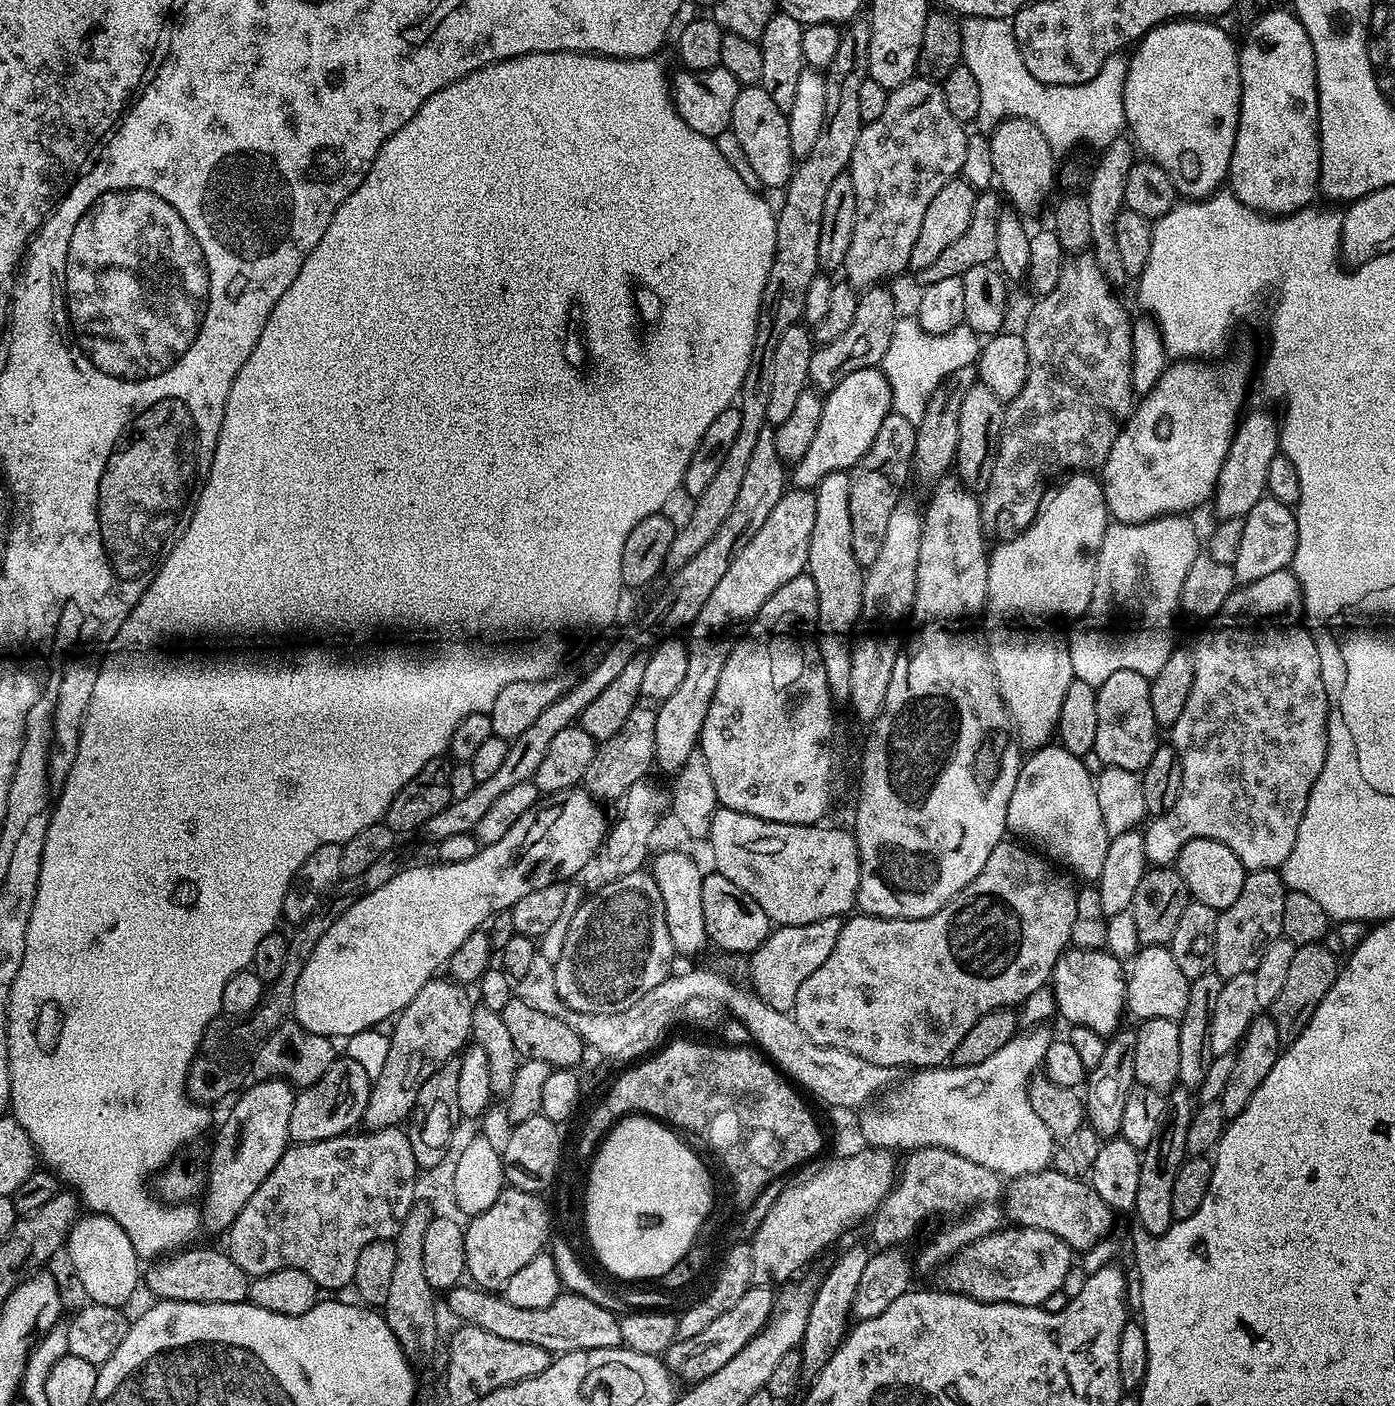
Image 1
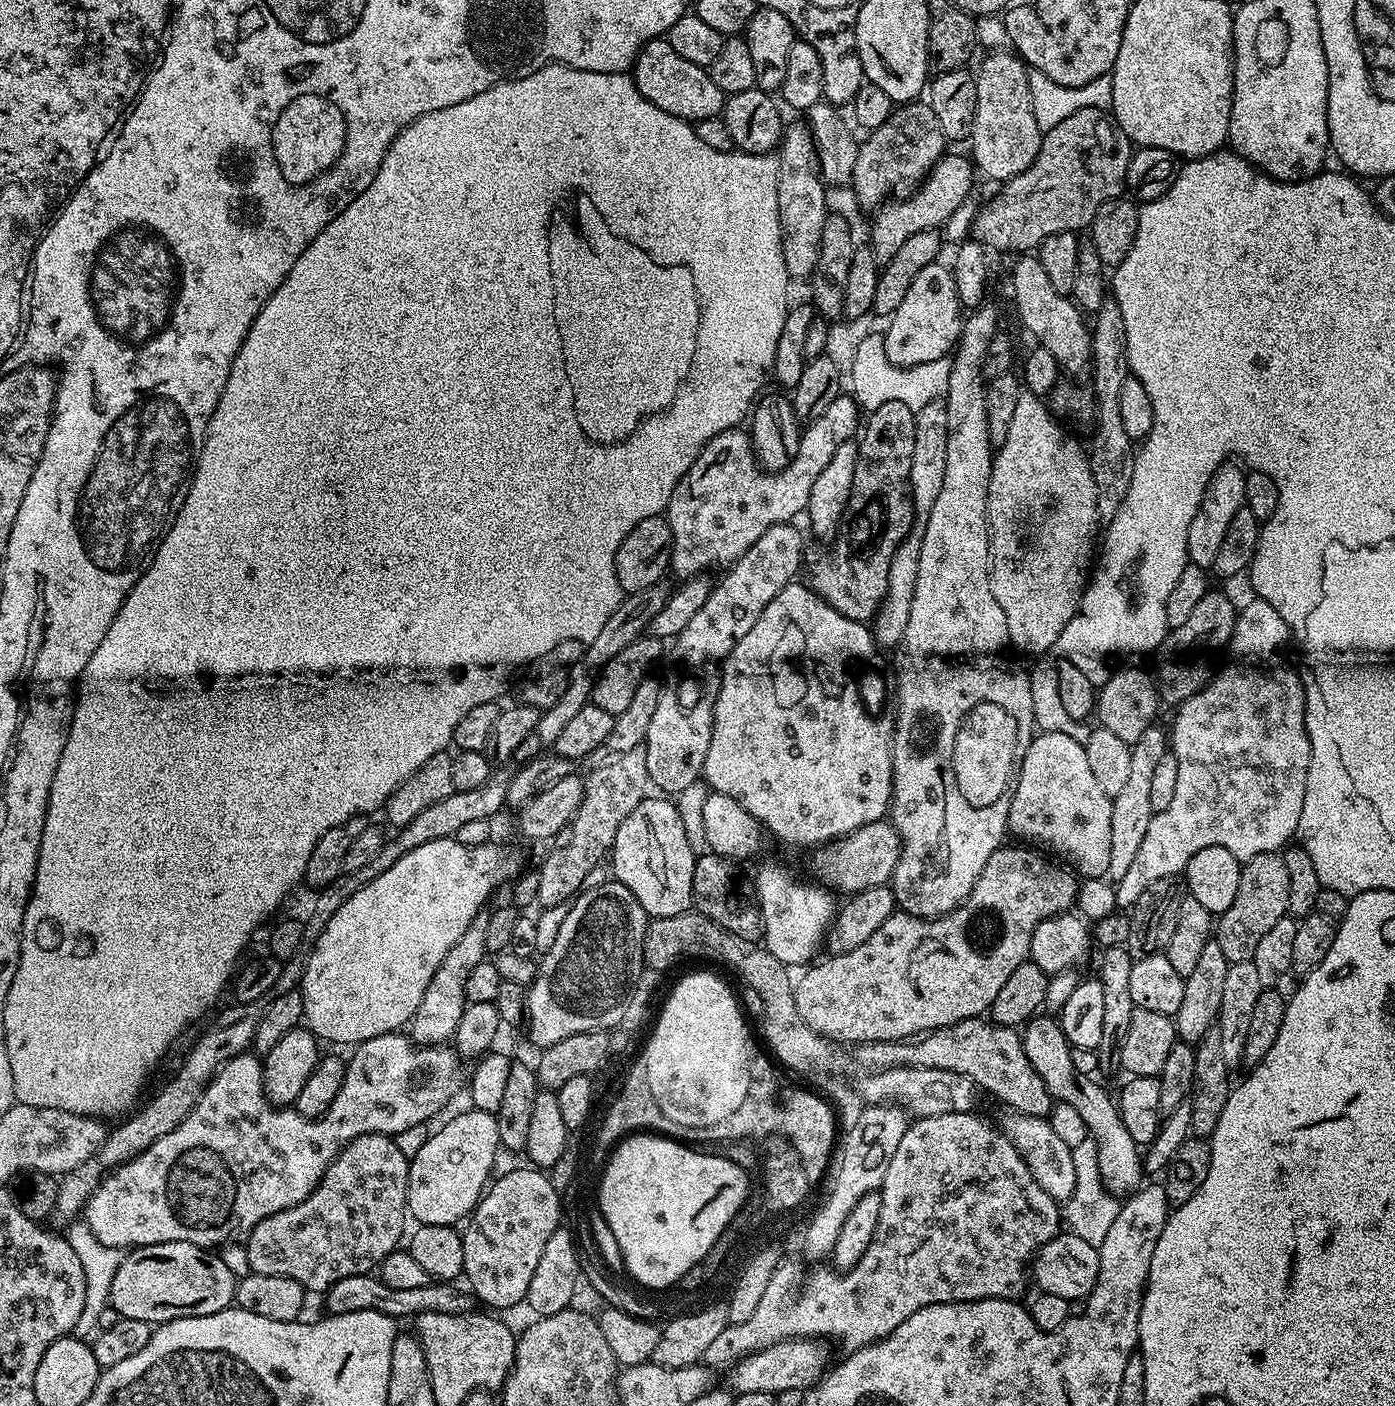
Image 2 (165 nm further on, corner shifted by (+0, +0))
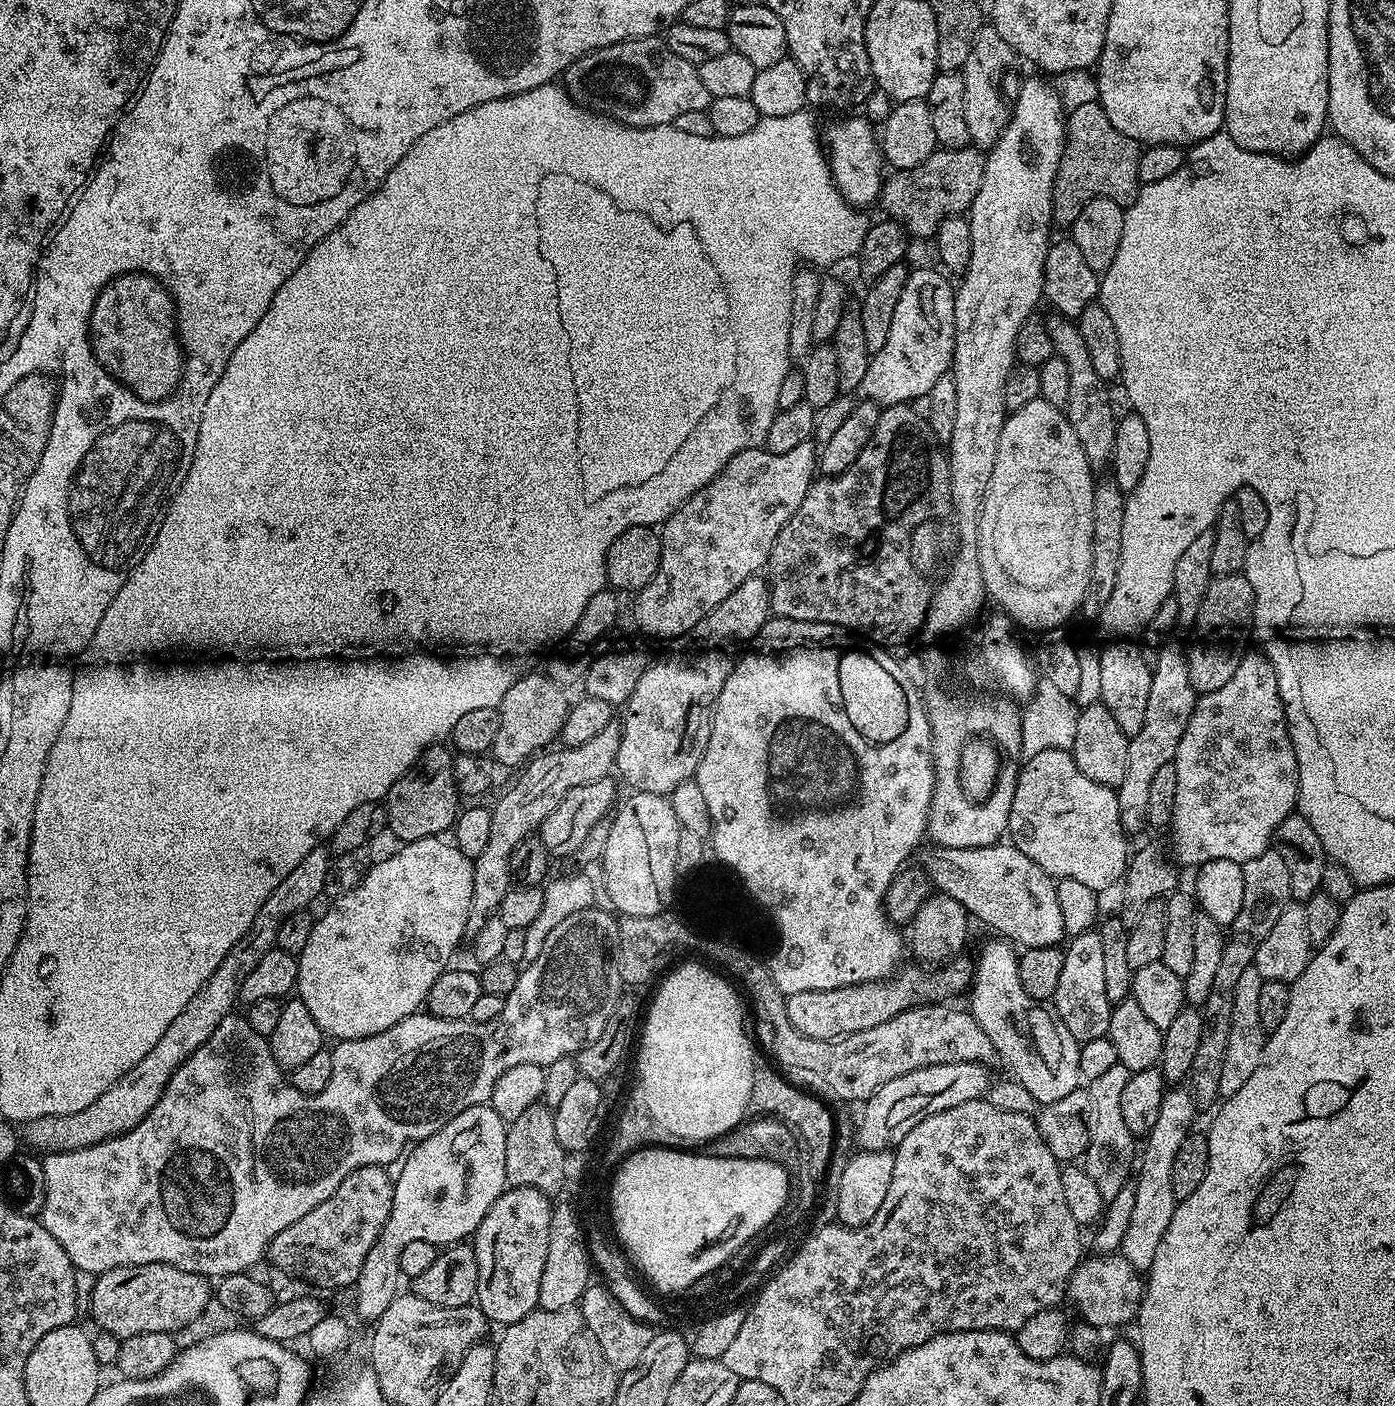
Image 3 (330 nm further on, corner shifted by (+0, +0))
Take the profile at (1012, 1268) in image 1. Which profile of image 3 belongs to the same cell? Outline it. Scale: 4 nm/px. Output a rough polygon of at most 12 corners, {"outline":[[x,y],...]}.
{"outline":[[1122,1255],[1081,1259],[1067,1299],[1096,1328],[1131,1325],[1146,1287]]}

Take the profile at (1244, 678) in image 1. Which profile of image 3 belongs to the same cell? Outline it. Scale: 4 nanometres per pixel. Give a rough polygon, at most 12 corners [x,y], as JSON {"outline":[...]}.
{"outline":[[1245,651],[1174,763],[1177,865],[1269,851],[1298,766],[1276,670]]}

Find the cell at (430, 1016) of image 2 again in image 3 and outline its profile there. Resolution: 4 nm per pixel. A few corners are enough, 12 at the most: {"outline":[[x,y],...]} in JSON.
{"outline":[[621,721],[545,750],[491,805],[472,866],[471,938],[514,886],[510,858],[574,790],[616,767]]}

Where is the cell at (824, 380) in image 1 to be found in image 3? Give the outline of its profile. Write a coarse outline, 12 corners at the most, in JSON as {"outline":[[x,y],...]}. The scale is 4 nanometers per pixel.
{"outline":[[979,147],[940,148],[893,171],[879,207],[909,237],[935,237],[982,186]]}

